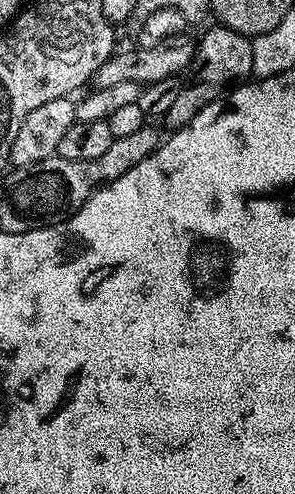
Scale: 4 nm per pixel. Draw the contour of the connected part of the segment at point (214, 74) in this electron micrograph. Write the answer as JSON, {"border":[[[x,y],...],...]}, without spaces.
{"border":[[[214,26],[203,37],[198,37],[195,58],[193,61],[194,71],[199,71],[192,84],[183,84],[181,94],[173,101],[170,110],[165,110],[161,117],[164,129],[174,130],[184,128],[209,102],[218,100],[220,96],[227,95],[232,88],[244,83],[253,73],[253,46],[252,37],[243,36],[237,30],[229,30],[222,26]]]}

